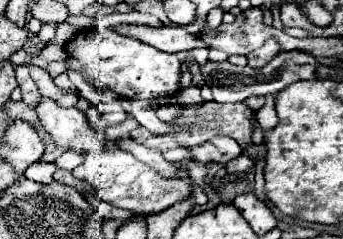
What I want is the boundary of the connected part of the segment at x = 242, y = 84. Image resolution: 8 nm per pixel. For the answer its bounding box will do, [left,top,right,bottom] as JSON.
[200,51,316,103]

